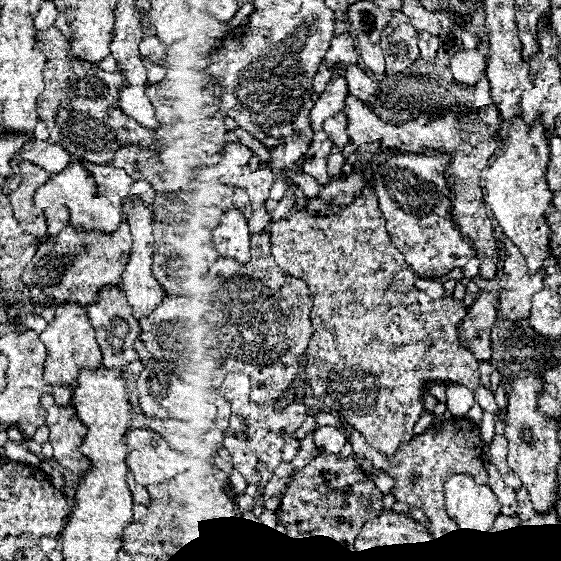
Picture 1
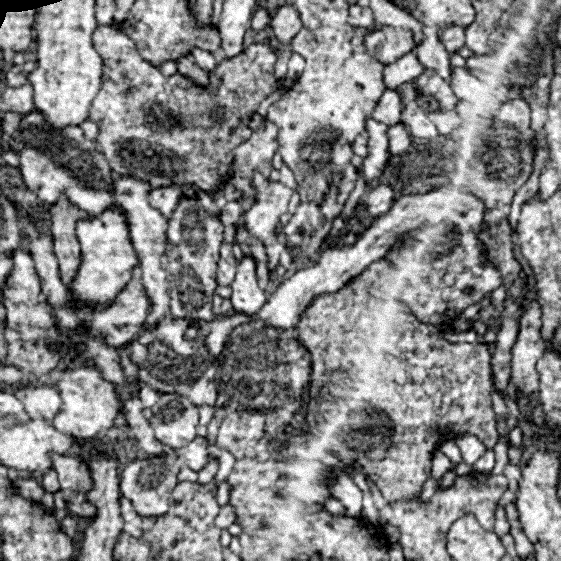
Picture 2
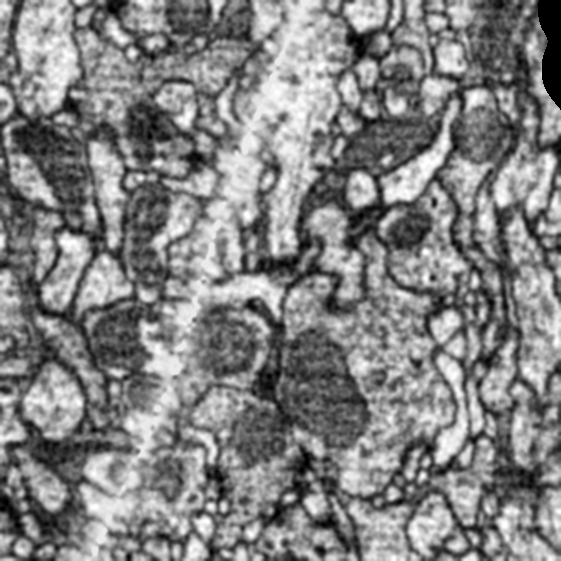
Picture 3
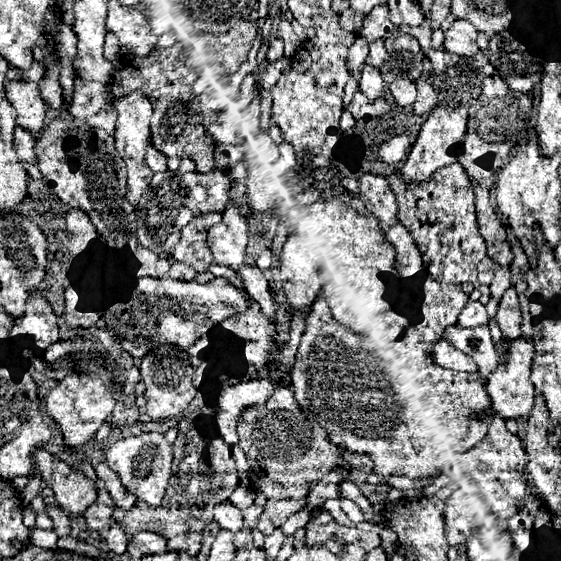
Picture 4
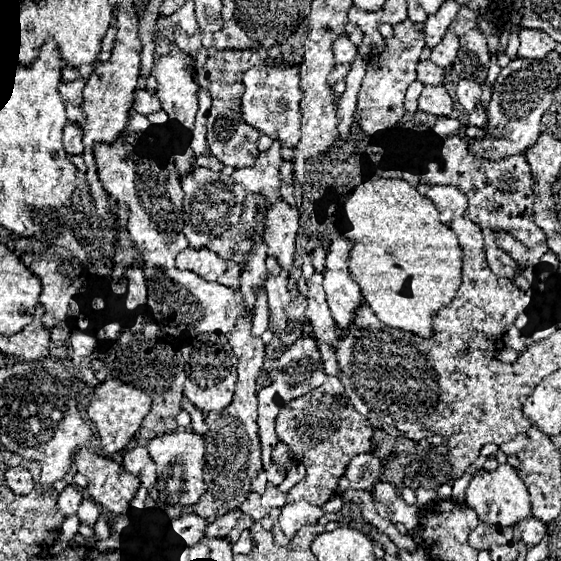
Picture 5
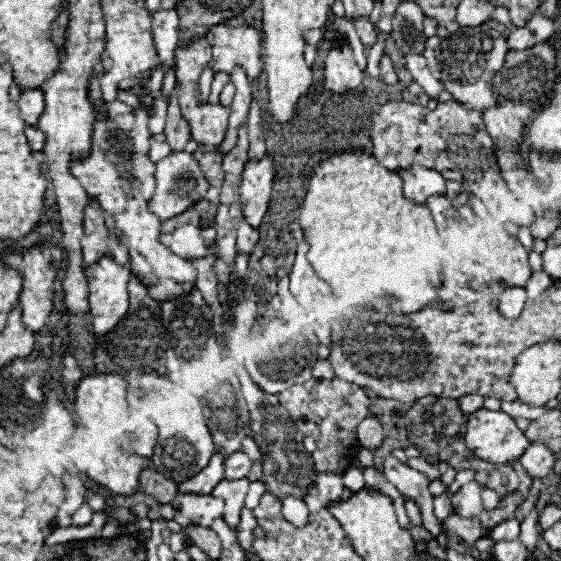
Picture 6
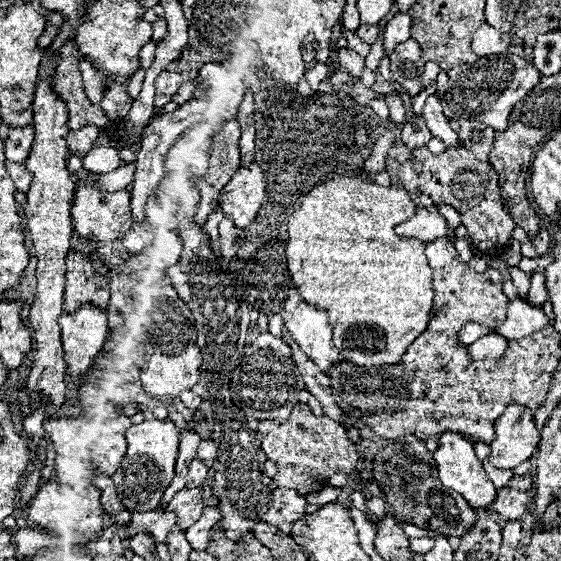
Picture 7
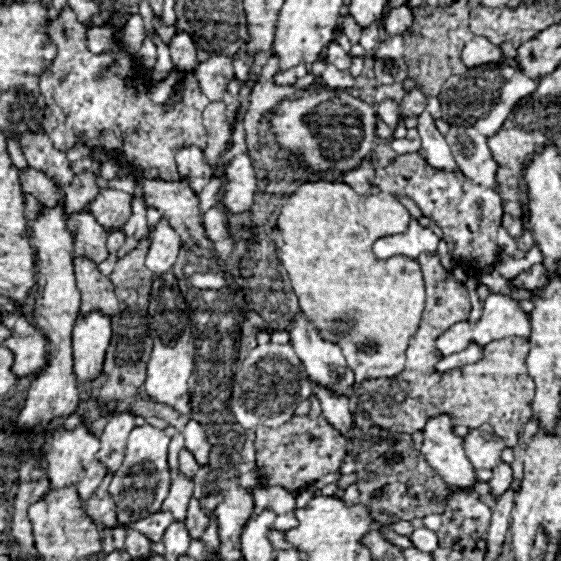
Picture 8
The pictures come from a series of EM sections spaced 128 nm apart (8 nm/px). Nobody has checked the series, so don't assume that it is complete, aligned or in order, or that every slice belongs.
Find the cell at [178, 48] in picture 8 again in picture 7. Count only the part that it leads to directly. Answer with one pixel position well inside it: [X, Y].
[159, 136]

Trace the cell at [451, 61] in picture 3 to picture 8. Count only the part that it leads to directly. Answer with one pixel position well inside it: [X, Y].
[479, 51]

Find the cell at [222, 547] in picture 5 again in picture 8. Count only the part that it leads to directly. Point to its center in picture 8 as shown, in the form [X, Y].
[181, 492]

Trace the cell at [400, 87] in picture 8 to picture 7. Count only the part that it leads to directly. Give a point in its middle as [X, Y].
[362, 96]

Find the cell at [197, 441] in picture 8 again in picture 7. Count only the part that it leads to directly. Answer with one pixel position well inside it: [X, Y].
[207, 452]

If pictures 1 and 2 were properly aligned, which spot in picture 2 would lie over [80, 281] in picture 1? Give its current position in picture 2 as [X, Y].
[94, 325]

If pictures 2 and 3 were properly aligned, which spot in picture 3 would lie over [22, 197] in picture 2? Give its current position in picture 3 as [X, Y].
[0, 195]

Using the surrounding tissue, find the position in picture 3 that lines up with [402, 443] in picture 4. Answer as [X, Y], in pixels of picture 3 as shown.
[373, 444]

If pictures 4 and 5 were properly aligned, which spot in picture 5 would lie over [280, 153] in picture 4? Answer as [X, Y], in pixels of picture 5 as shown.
[342, 146]

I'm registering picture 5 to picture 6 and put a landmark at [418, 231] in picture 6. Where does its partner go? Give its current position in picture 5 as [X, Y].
[447, 255]

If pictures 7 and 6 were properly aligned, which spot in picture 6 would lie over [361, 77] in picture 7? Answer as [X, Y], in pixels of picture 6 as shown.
[360, 33]

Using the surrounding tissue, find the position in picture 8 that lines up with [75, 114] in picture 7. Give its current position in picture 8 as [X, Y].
[77, 103]

